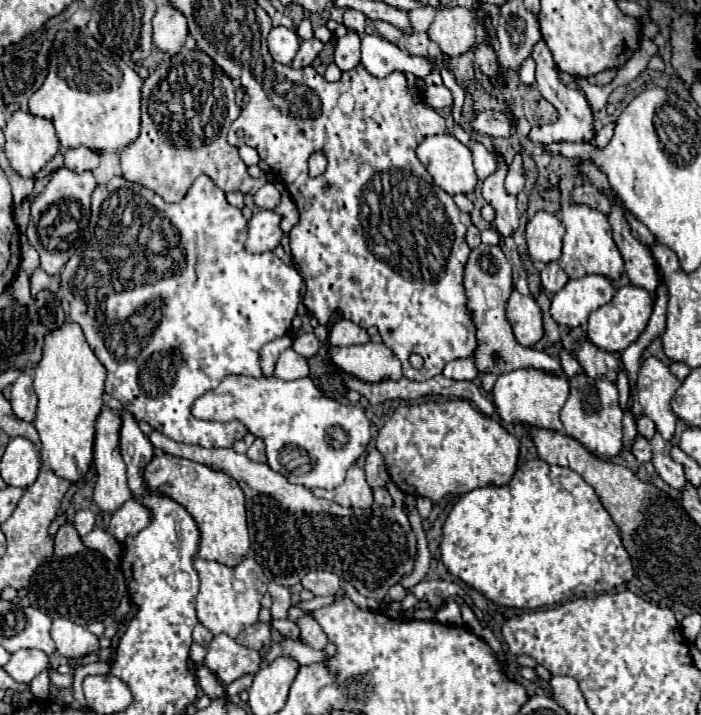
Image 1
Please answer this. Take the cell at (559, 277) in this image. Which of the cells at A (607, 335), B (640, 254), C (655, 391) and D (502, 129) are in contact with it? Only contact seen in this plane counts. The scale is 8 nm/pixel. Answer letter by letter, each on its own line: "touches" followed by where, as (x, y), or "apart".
A: apart
B: apart
C: apart
D: apart

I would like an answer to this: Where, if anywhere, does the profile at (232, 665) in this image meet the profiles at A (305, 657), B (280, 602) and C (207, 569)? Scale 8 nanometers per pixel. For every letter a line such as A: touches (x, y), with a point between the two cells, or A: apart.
A: touches (260, 659)
B: apart
C: touches (226, 634)

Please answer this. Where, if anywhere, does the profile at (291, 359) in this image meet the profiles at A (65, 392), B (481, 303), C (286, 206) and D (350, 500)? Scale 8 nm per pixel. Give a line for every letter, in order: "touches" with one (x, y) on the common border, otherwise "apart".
A: apart
B: apart
C: apart
D: apart

